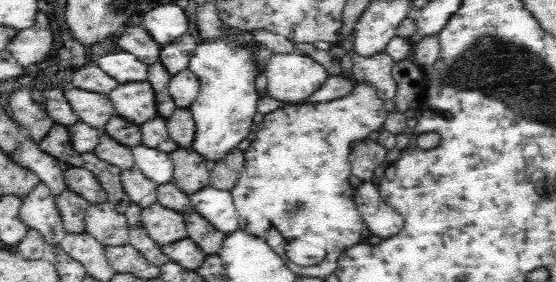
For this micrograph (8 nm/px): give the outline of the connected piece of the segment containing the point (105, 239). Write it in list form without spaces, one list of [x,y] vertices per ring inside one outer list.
[[[96,203],[85,209],[86,233],[94,236],[104,247],[129,243],[130,227],[124,214],[107,203]]]

